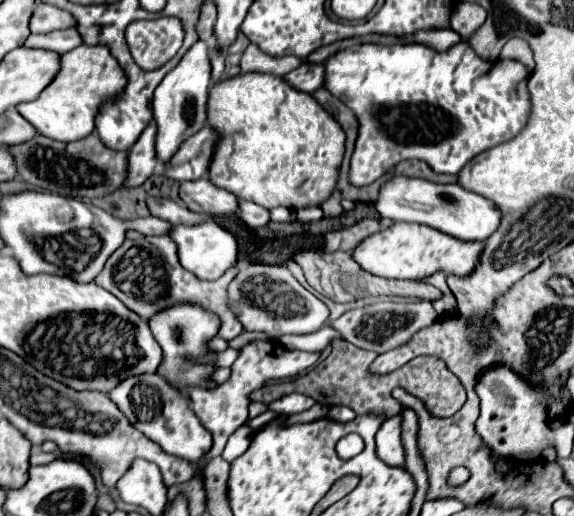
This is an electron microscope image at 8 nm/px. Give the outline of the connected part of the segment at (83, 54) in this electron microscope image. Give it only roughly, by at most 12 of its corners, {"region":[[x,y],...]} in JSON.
{"region":[[106,46],[64,54],[18,112],[52,140],[92,134],[128,78]]}

